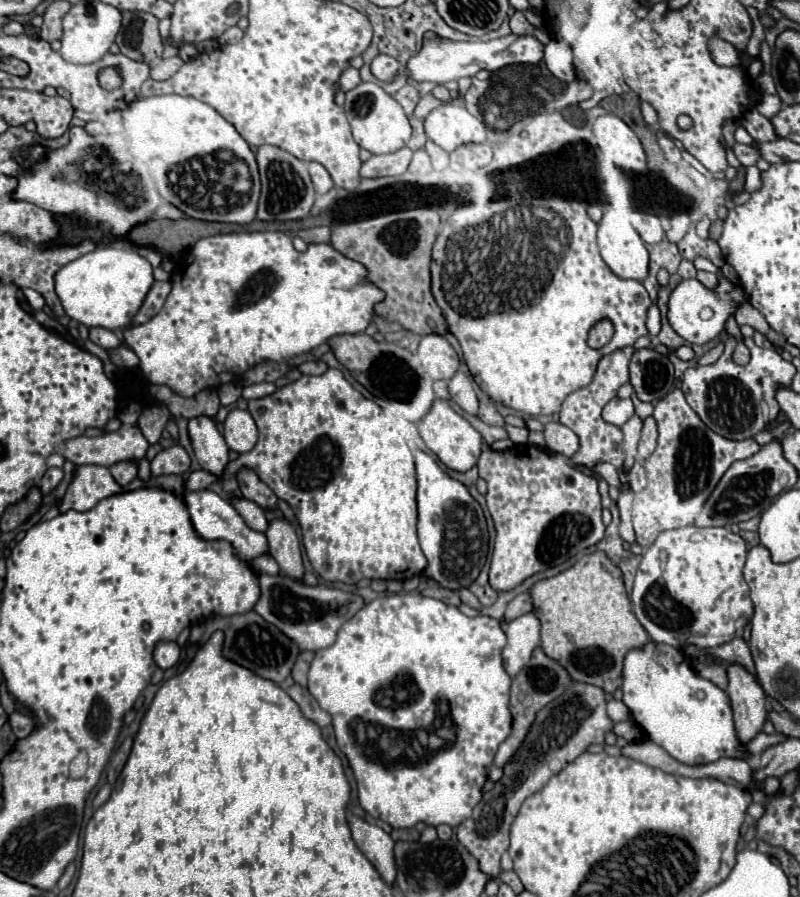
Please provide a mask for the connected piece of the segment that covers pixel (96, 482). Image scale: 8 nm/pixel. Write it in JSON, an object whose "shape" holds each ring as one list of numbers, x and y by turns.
{"shape":[[78,465,74,479,66,489,60,511,88,511,98,501,120,493,122,487,112,479,110,469,102,465]]}

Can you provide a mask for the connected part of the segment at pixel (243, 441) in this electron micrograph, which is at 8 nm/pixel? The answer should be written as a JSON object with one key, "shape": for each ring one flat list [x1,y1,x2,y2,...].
{"shape":[[232,409,224,421,224,439,236,453,246,453,256,445,258,429,248,411]]}

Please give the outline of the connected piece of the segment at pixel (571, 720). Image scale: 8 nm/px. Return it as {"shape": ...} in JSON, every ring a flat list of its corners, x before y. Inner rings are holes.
{"shape":[[572,683,562,697,538,711,536,721,522,747,504,767,504,777,492,791,484,793,482,801,474,807,472,817,458,825,456,837,478,859,480,871,484,871,490,879,496,879,496,875,500,873,500,857,508,849,510,825,518,815,524,799,540,791,552,775,556,775,570,761,582,755,588,745,604,743,604,737,608,731,612,731,612,727,614,721,606,713,604,691,588,683]]}

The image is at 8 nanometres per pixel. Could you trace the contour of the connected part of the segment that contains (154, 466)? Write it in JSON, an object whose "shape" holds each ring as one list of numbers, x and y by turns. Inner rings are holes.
{"shape":[[172,445,168,449,162,449,152,461,150,461,152,475,164,475,164,473,186,473,190,469,190,457,180,445]]}

